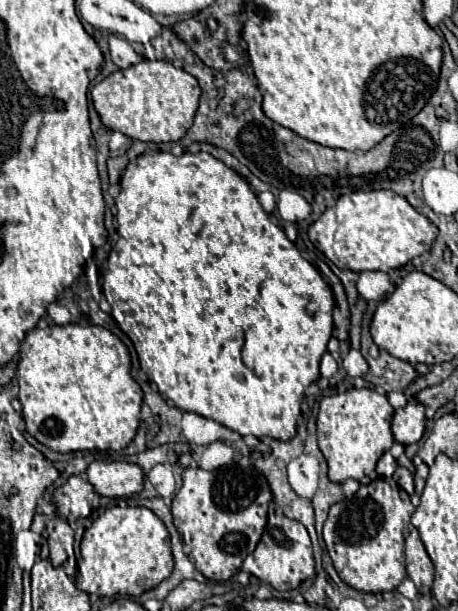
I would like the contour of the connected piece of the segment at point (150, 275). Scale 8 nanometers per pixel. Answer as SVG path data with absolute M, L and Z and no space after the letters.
M145 153L139 155L121 175L121 193L115 199L117 205L117 223L119 223L119 241L115 245L117 253L111 253L103 273L103 295L111 305L111 315L119 323L121 331L133 341L139 355L141 369L155 381L159 393L165 399L175 401L181 411L193 411L207 419L213 419L239 435L255 437L273 437L289 441L295 437L297 417L301 413L301 401L307 385L319 377L319 361L327 351L327 341L333 333L333 291L329 283L319 275L319 271L301 257L297 247L285 237L283 229L271 223L269 213L263 211L257 195L249 183L237 175L223 161L215 159L209 153Z

